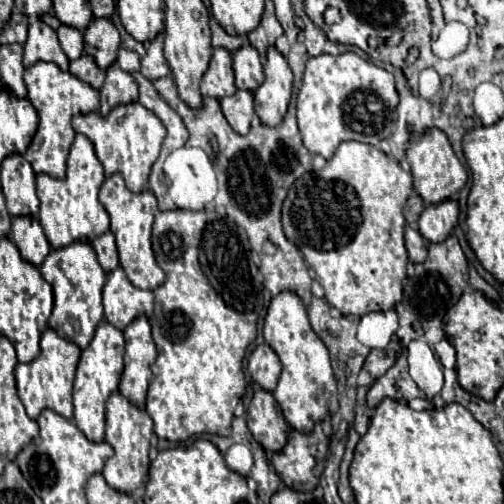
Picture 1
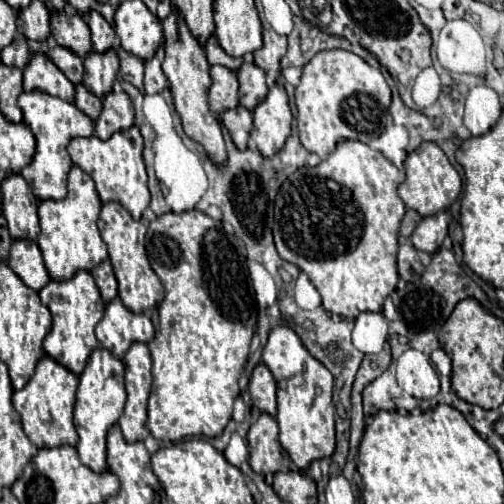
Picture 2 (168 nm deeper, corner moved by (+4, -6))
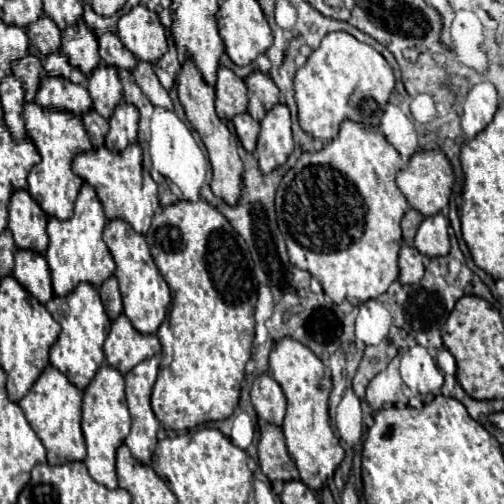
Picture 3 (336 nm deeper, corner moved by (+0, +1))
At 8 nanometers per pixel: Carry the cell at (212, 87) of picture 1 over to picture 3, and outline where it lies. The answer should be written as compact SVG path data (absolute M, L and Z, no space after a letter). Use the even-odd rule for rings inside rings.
M223 66L219 68L215 90L217 90L215 106L219 118L231 120L235 114L247 110L247 86L239 76L235 76L233 70Z

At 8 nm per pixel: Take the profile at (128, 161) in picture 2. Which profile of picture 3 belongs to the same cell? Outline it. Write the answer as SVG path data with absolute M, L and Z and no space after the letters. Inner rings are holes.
M137 142L129 144L121 152L111 152L107 146L101 146L97 150L91 148L89 152L79 152L73 158L73 170L95 188L107 218L123 218L137 232L141 234L147 232L155 216L155 210L159 208L159 198L157 198L157 184L153 182L149 170L143 166L141 146Z

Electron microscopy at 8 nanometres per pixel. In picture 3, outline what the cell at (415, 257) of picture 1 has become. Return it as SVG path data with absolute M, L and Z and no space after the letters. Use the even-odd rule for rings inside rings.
M401 246L399 252L399 280L401 284L417 284L423 278L423 254L415 246Z

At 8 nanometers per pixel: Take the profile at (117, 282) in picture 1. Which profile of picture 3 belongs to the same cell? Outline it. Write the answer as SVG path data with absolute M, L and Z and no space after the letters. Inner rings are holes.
M121 312L111 322L111 332L105 340L103 350L107 364L119 368L125 374L141 360L161 352L161 342L155 334L143 334L135 330L129 318Z

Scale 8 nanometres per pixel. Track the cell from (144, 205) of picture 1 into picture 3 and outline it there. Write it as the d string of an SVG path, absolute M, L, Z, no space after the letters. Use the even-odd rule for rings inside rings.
M113 218L107 222L105 232L103 232L103 240L115 260L115 276L119 280L119 290L123 296L123 312L127 314L127 318L131 320L131 324L143 332L143 334L155 334L159 324L165 318L167 306L171 302L171 292L167 282L163 280L163 276L159 274L153 256L149 252L147 240L143 234L135 232L125 220L121 218Z

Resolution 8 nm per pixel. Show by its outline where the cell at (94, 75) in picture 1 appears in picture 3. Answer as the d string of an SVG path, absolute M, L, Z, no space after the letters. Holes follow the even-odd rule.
M91 108L87 114L83 114L83 126L87 128L87 134L89 134L93 146L95 146L95 148L97 148L97 146L103 146L105 136L107 136L107 128L109 128L107 120L105 120L99 112L95 112L95 110Z

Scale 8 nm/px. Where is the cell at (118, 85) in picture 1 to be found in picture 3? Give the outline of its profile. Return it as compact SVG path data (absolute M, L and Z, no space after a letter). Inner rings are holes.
M121 102L113 110L109 118L109 134L105 138L105 146L113 152L123 150L127 144L137 142L137 124L139 124L139 110L133 104Z

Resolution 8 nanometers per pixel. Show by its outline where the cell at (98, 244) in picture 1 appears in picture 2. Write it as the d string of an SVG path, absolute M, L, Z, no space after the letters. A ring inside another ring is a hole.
M103 261L99 267L95 267L91 271L91 275L93 275L93 279L97 283L97 289L101 293L101 299L105 303L109 303L111 299L117 297L117 279L113 275L113 267L111 267L109 261Z

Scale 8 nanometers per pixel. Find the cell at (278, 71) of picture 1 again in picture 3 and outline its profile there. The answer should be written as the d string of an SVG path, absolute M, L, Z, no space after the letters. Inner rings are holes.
M275 104L261 120L261 132L257 140L257 160L261 172L271 172L283 164L291 152L291 112L287 104Z

